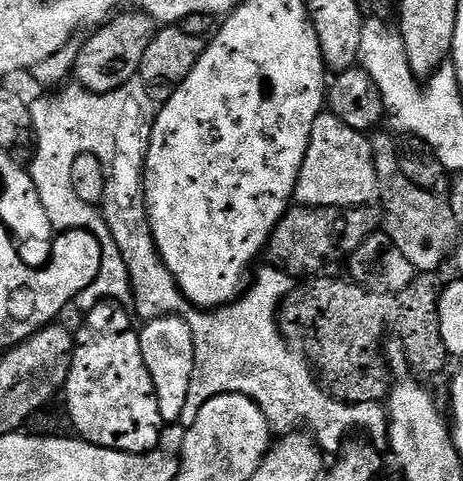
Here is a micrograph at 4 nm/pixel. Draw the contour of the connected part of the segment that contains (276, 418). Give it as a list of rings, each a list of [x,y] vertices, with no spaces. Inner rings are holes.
[[[129,81],[111,93],[90,93],[81,87],[73,88],[63,88],[61,91],[51,92],[54,93],[51,97],[38,97],[29,102],[34,128],[34,152],[28,172],[32,183],[36,183],[40,203],[44,203],[48,223],[52,223],[56,231],[83,229],[100,243],[102,266],[96,279],[92,279],[88,288],[80,291],[76,305],[79,305],[82,311],[89,311],[94,306],[101,305],[103,301],[112,301],[127,311],[133,310],[135,314],[138,312],[143,322],[153,321],[155,317],[181,317],[190,326],[194,340],[196,376],[192,382],[192,397],[195,402],[201,403],[222,393],[239,393],[251,397],[260,406],[262,414],[275,430],[290,431],[295,427],[305,427],[318,442],[318,448],[327,454],[337,454],[343,442],[347,440],[346,432],[357,425],[363,425],[367,429],[367,438],[377,450],[385,450],[389,446],[387,408],[379,401],[354,405],[337,401],[316,380],[316,374],[305,356],[297,348],[291,347],[282,336],[278,311],[282,307],[282,300],[294,290],[296,284],[295,278],[290,274],[272,264],[263,264],[263,269],[258,274],[253,274],[248,288],[241,296],[229,305],[220,305],[217,309],[199,309],[183,295],[172,271],[168,271],[158,253],[150,230],[150,215],[146,211],[146,146],[152,128],[151,114],[155,112],[156,105],[150,100],[148,91],[144,91],[141,81]],[[85,153],[99,157],[104,167],[104,199],[100,208],[84,203],[74,186],[74,164],[76,159]]]

